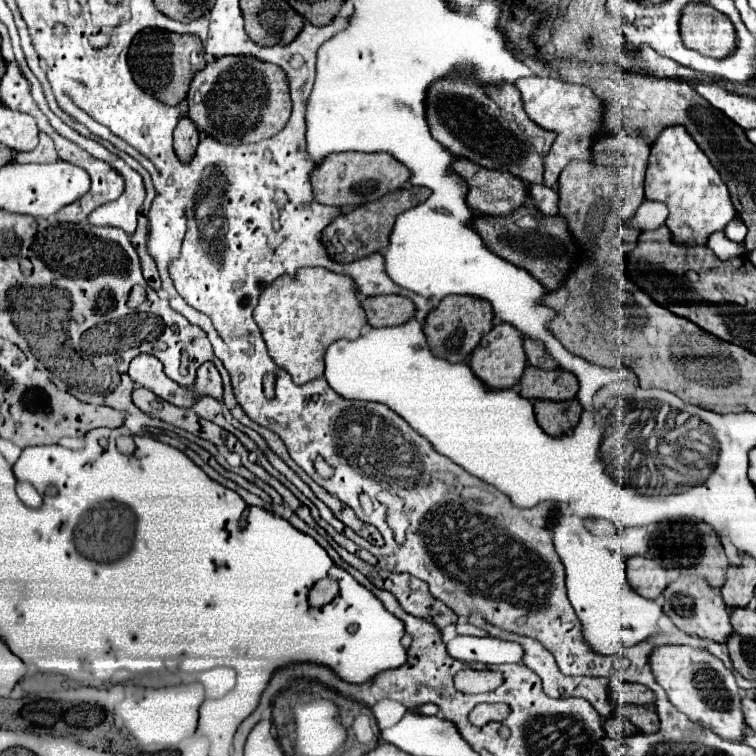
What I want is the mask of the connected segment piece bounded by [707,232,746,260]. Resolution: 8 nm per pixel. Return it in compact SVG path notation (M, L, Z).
M717 232L709 237L707 247L710 248L718 258L722 258L722 260L732 258L732 256L740 256L742 252L746 252L744 244L740 244L740 246L734 244L734 246L732 246L732 241L725 236L721 236L721 234L717 234Z

